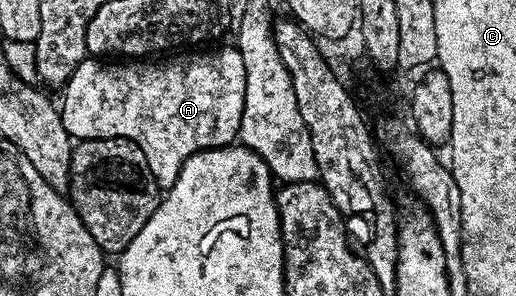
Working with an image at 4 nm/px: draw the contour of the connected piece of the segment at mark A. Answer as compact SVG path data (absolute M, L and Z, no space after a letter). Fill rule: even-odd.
M229 47L217 53L200 53L181 61L164 59L132 59L127 63L105 63L100 59L85 59L63 86L64 105L60 118L69 138L94 141L126 135L128 140L146 144L149 158L154 159L156 184L167 191L178 179L186 159L203 149L220 149L239 138L242 107L246 99L246 67L239 49Z

